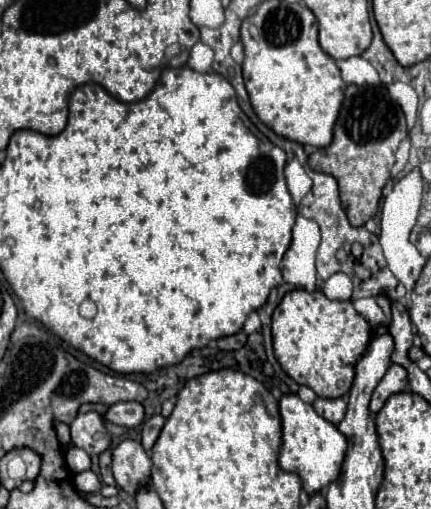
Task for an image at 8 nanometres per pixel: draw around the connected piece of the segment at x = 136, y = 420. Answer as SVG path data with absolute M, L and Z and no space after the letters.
M117 402L117 404L113 404L113 406L107 408L107 412L105 412L103 418L107 422L119 424L119 426L135 428L143 420L143 406L139 402Z

